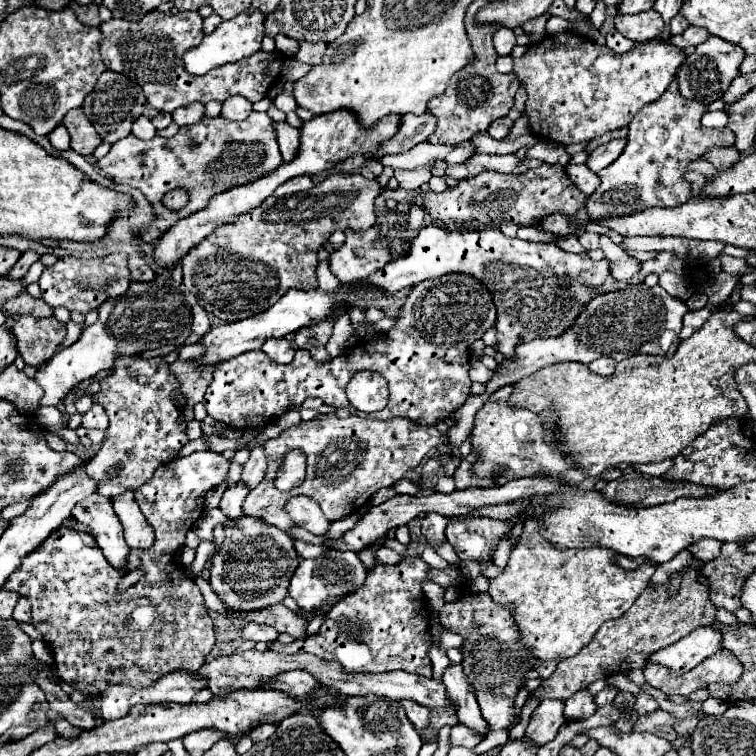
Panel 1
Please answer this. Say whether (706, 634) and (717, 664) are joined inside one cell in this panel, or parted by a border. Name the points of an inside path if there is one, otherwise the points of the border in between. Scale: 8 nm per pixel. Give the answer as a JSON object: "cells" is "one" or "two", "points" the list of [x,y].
{"cells":"two","points":[[659,664],[664,669],[671,671],[672,675],[682,676],[685,672],[692,670],[695,666],[701,664],[703,660],[720,652],[722,649]]}

